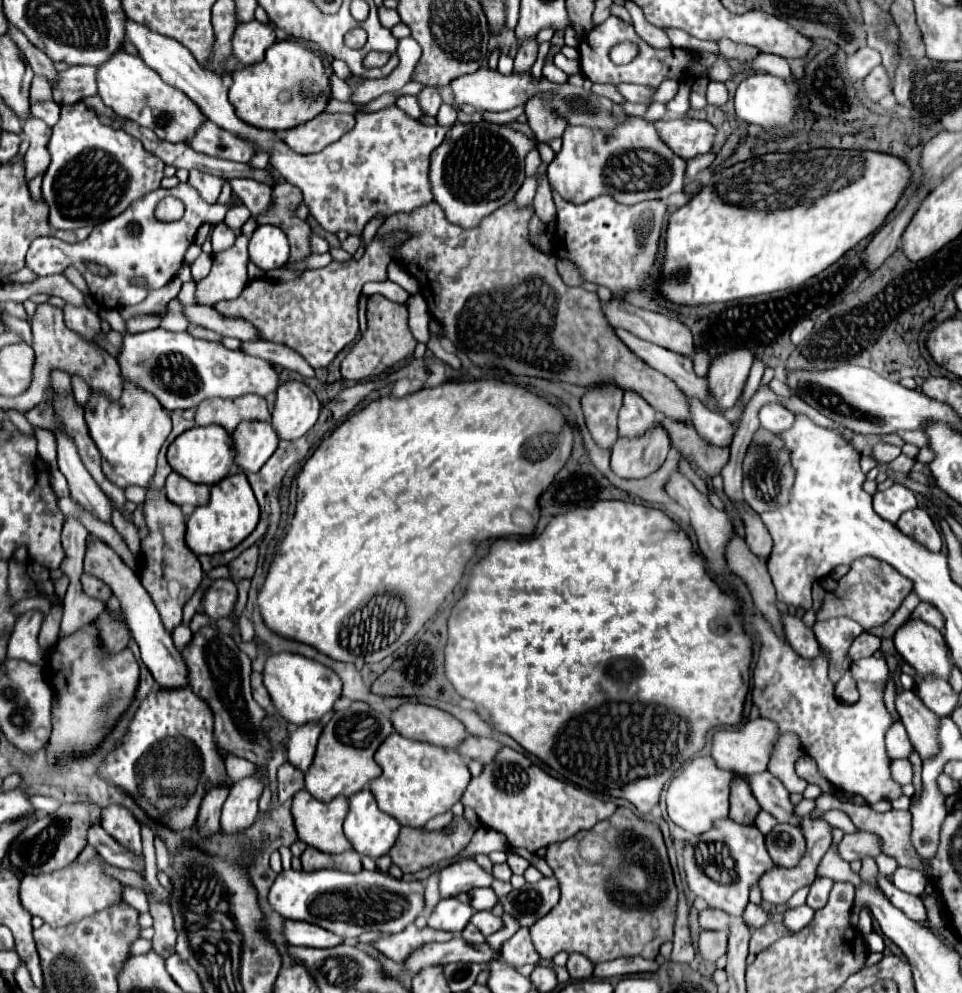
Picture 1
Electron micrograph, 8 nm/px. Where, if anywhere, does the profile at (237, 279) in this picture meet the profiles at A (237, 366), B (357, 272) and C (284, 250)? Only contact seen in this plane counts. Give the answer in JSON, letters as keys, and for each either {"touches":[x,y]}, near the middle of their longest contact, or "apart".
{"A":"apart","B":{"touches":[233,298]},"C":{"touches":[247,250]}}

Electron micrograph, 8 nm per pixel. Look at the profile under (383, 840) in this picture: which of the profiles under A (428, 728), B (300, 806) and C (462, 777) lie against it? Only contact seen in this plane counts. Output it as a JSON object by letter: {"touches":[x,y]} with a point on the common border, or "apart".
{"A":"apart","B":{"touches":[343,824]},"C":{"touches":[382,810]}}

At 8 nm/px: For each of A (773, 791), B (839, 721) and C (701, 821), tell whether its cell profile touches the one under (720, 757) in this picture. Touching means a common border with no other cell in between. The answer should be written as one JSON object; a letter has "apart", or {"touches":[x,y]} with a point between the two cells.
{"A":{"touches":[757,772]},"B":{"touches":[770,719]},"C":{"touches":[718,765]}}

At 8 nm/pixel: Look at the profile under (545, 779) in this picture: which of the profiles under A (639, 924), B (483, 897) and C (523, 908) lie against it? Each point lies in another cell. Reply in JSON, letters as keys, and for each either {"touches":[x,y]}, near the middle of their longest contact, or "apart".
{"A":{"touches":[564,839]},"B":"apart","C":"apart"}

